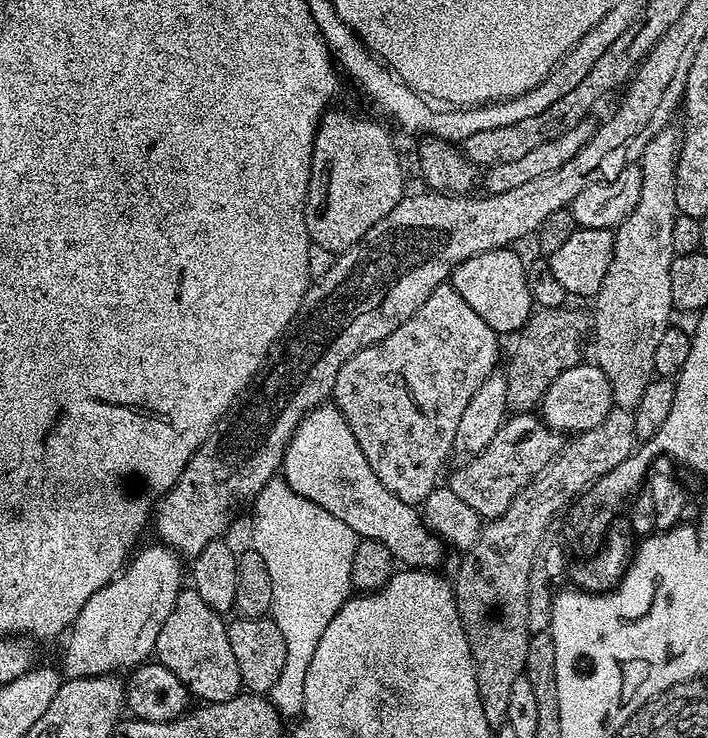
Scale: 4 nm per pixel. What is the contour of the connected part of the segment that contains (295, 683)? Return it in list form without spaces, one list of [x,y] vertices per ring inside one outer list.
[[[273,478],[257,494],[254,501],[256,507],[256,529],[252,532],[251,551],[262,554],[262,562],[266,562],[266,570],[270,570],[272,583],[271,619],[276,621],[278,630],[282,630],[282,638],[286,642],[286,662],[282,662],[282,674],[278,674],[278,682],[266,693],[281,717],[299,717],[304,711],[304,691],[306,690],[306,670],[314,659],[314,646],[322,639],[326,626],[330,626],[330,618],[338,614],[338,610],[349,599],[352,587],[352,563],[358,537],[346,522],[338,522],[334,514],[322,510],[314,502],[302,498],[283,478]]]

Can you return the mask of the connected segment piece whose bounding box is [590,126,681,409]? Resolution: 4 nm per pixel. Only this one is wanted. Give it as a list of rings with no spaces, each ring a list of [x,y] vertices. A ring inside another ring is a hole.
[[[666,127],[657,136],[650,138],[650,146],[646,146],[640,156],[638,167],[642,174],[642,194],[638,194],[638,206],[634,206],[632,213],[614,229],[614,258],[610,258],[610,270],[606,270],[606,278],[602,278],[602,286],[594,298],[596,320],[594,316],[594,335],[590,340],[590,348],[596,351],[594,363],[600,367],[602,374],[606,374],[613,405],[618,408],[635,408],[638,398],[642,398],[642,390],[646,390],[648,383],[654,379],[654,350],[670,326],[671,320],[668,319],[674,315],[670,298],[670,266],[674,255],[674,222],[678,215],[676,158],[680,155],[681,138],[681,133],[677,129],[675,132],[674,128]]]

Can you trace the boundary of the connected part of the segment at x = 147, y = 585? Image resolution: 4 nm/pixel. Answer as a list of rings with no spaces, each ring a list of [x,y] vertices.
[[[161,544],[148,546],[111,583],[91,595],[69,631],[62,658],[63,675],[76,680],[109,675],[120,668],[130,670],[145,663],[153,655],[159,631],[184,587],[181,563],[181,557],[172,549]]]

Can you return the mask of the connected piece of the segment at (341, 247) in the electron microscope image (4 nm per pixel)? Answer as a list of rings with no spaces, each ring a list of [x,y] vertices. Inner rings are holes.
[[[325,112],[320,125],[316,127],[312,147],[312,177],[308,187],[308,202],[304,205],[309,241],[335,254],[346,252],[375,224],[382,222],[382,218],[386,218],[386,214],[390,214],[390,210],[394,210],[394,206],[398,206],[405,195],[404,168],[400,165],[400,156],[396,153],[391,134],[382,125],[363,120],[360,116],[351,116],[348,112]]]

